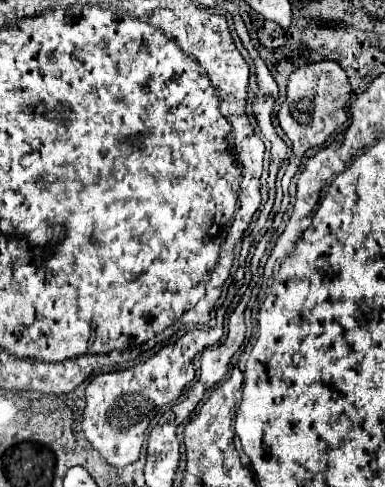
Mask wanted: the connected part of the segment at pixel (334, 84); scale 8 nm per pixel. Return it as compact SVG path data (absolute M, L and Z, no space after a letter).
M321 60L299 66L287 82L287 96L277 110L281 130L293 142L293 160L301 160L303 154L315 146L323 146L329 134L347 120L345 104L351 98L351 84L345 70L335 60Z

